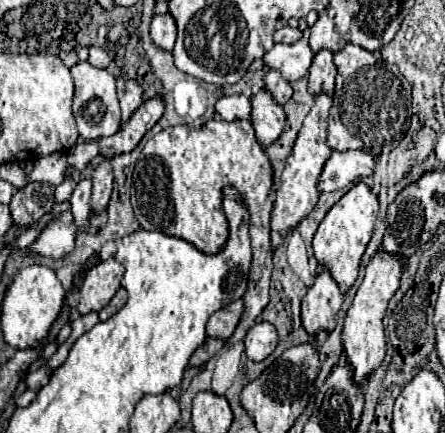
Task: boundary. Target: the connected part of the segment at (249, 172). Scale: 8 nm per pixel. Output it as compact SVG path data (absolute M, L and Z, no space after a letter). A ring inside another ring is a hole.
M211 119L201 129L191 129L187 125L167 127L145 143L141 155L143 159L133 171L131 189L131 205L139 225L147 231L161 231L185 239L207 255L219 253L229 237L229 223L223 211L223 189L233 187L239 191L239 201L245 203L251 215L249 237L253 249L249 285L243 299L245 313L229 339L231 343L241 341L269 303L273 271L273 249L269 239L269 217L273 211L269 193L273 185L273 167L255 139L251 121L239 119L227 123L223 119Z

